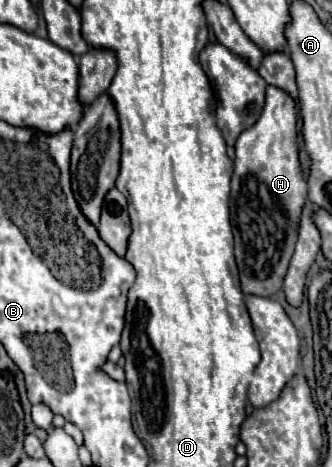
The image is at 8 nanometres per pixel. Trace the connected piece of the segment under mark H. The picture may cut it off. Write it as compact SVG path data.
M268 87L266 105L258 121L242 131L236 141L236 161L232 175L232 193L230 193L230 223L234 231L234 255L240 269L242 293L272 297L284 283L294 243L298 239L300 211L304 207L308 185L300 171L298 163L298 145L296 145L296 109L290 95L276 87Z

